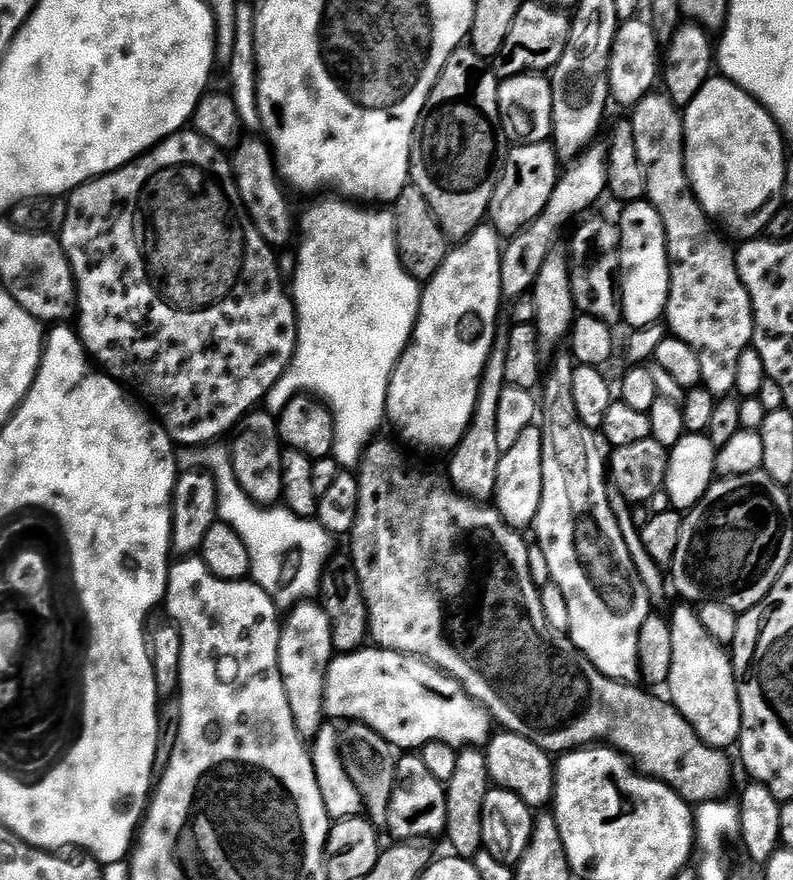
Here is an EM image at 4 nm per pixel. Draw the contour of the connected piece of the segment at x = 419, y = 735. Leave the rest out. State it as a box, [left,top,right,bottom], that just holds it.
[324,647,493,750]

